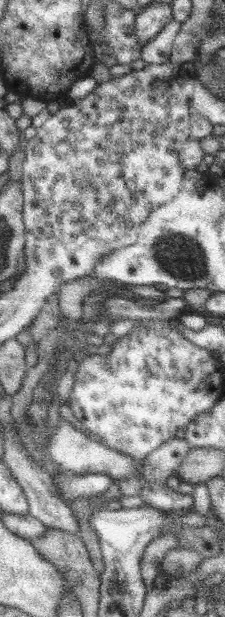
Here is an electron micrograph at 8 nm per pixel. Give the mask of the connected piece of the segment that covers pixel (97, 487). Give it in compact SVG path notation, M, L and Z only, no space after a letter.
M58 472L54 475L60 492L66 502L90 498L90 496L101 496L112 486L113 478L108 474L69 474Z

